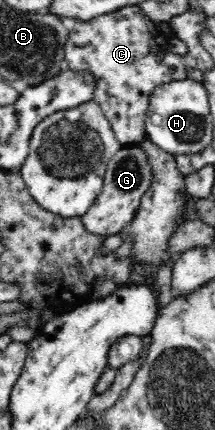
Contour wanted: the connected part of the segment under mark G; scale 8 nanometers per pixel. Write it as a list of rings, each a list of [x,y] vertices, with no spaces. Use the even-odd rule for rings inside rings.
[[[137,145],[124,146],[107,162],[102,192],[92,206],[81,216],[88,232],[112,236],[122,232],[131,224],[138,212],[142,197],[148,192],[153,179],[153,170],[147,154]]]

